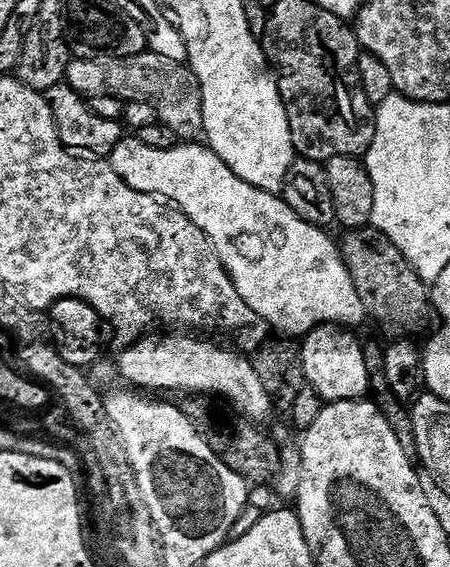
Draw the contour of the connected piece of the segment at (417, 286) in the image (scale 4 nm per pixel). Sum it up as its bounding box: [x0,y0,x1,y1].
[341,228,432,339]

